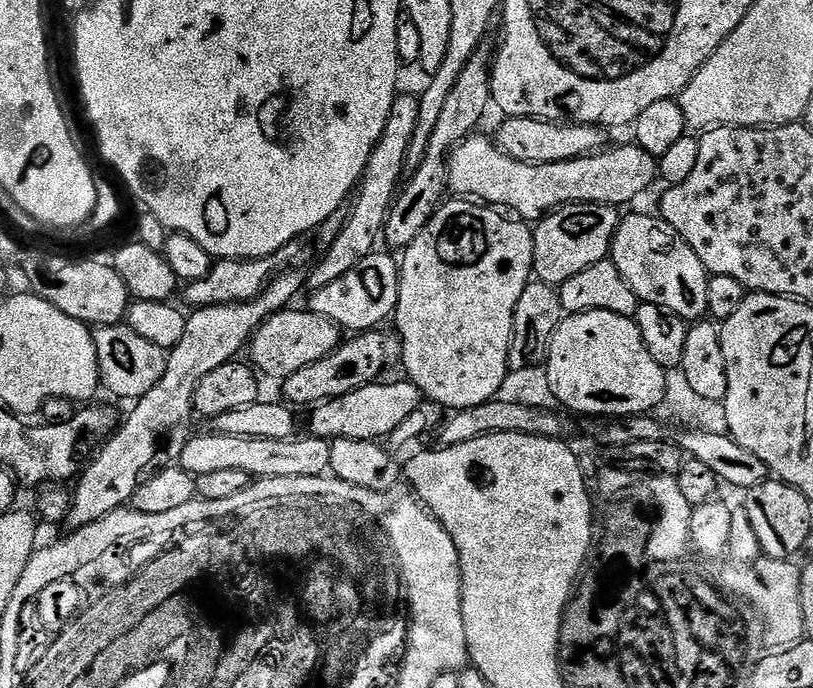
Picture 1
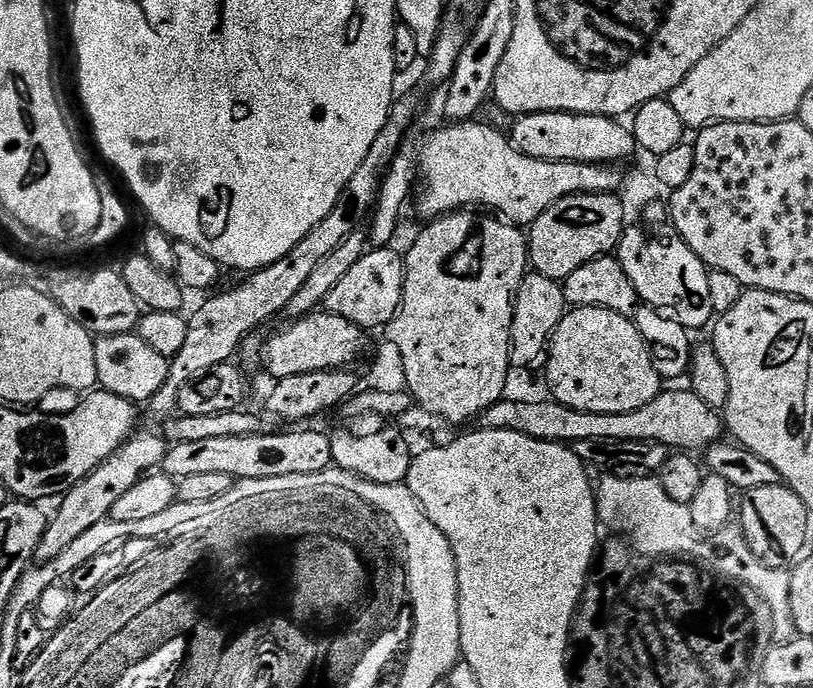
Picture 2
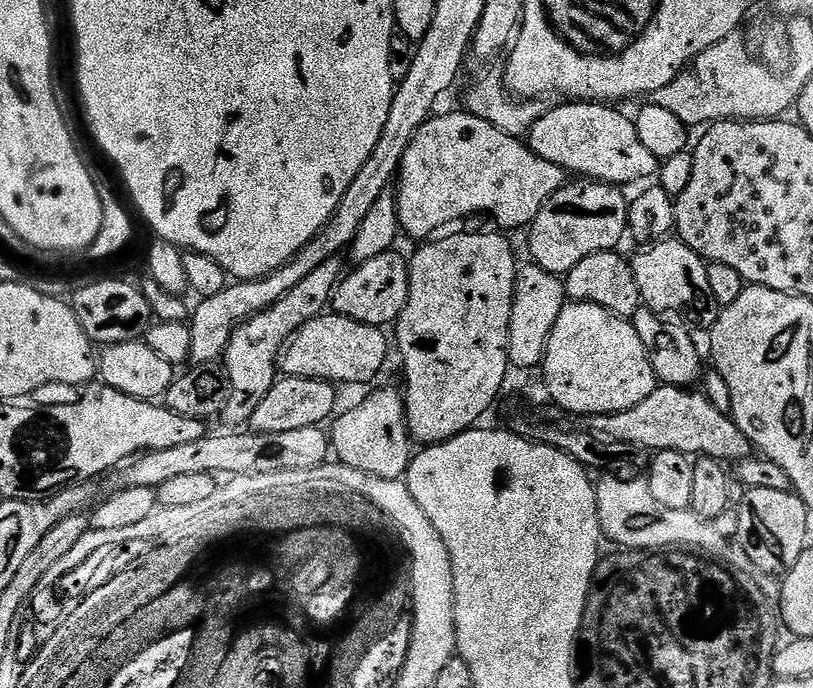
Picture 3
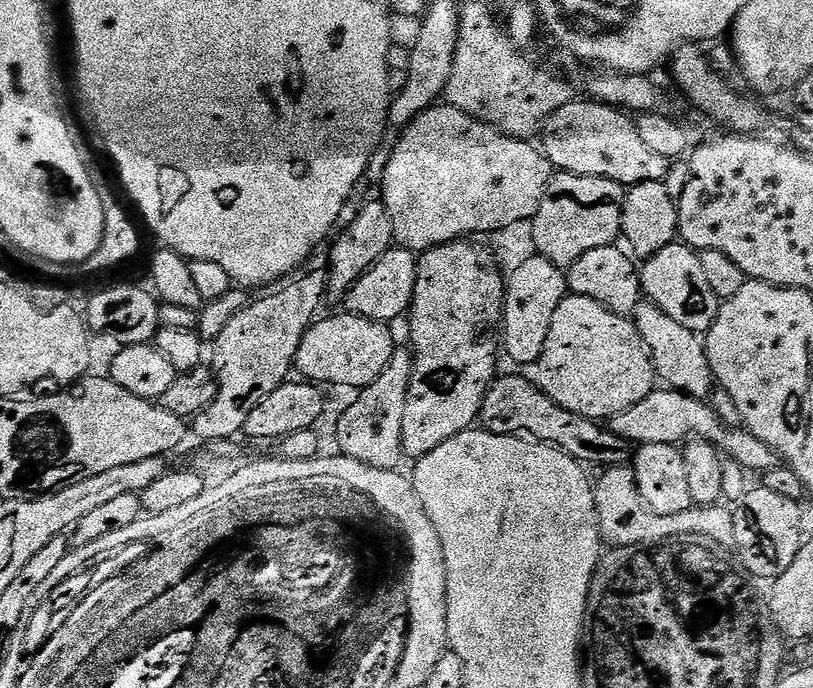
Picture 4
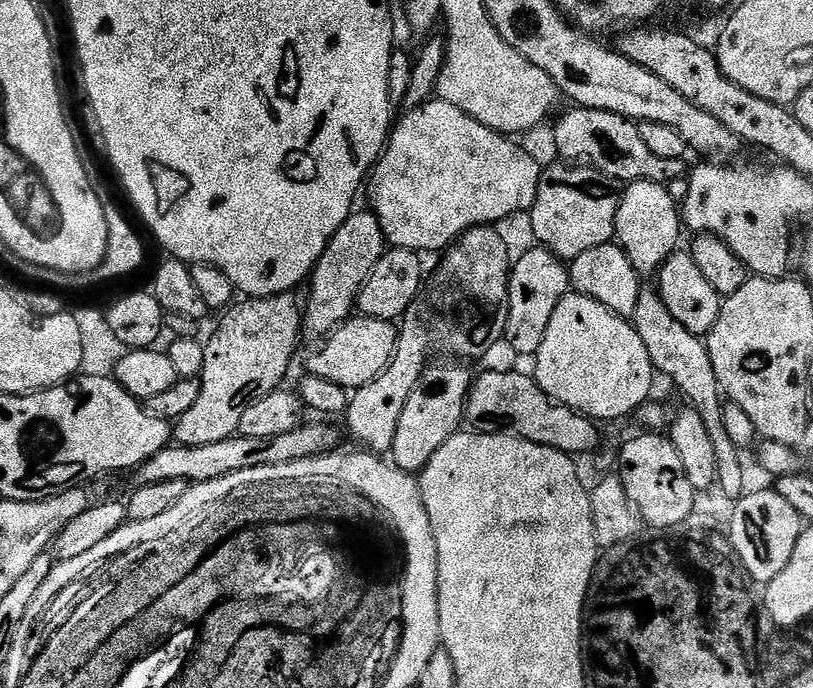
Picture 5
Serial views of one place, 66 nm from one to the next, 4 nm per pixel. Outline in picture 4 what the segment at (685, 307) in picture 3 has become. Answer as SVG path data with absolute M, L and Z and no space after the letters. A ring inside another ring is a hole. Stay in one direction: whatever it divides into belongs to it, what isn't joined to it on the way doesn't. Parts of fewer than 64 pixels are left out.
M673 242L645 259L640 268L640 287L643 295L665 311L679 325L697 334L712 329L722 301L714 294L702 270L700 252L683 242Z

